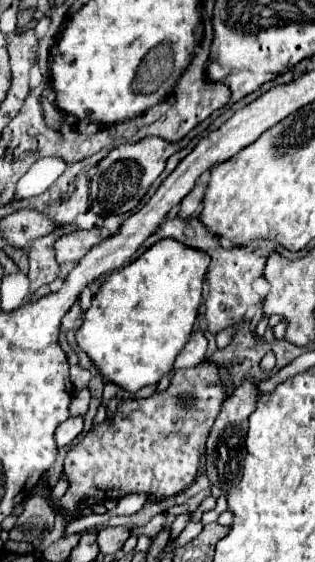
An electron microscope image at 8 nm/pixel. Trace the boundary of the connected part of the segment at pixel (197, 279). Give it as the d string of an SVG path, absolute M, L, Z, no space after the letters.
M162 239L144 251L136 261L120 271L114 271L102 283L84 315L82 327L76 333L76 343L90 357L104 381L118 385L122 391L136 393L146 385L158 383L172 369L176 355L190 339L196 323L208 263L210 257L206 253L194 251L192 247L186 247L174 239Z

